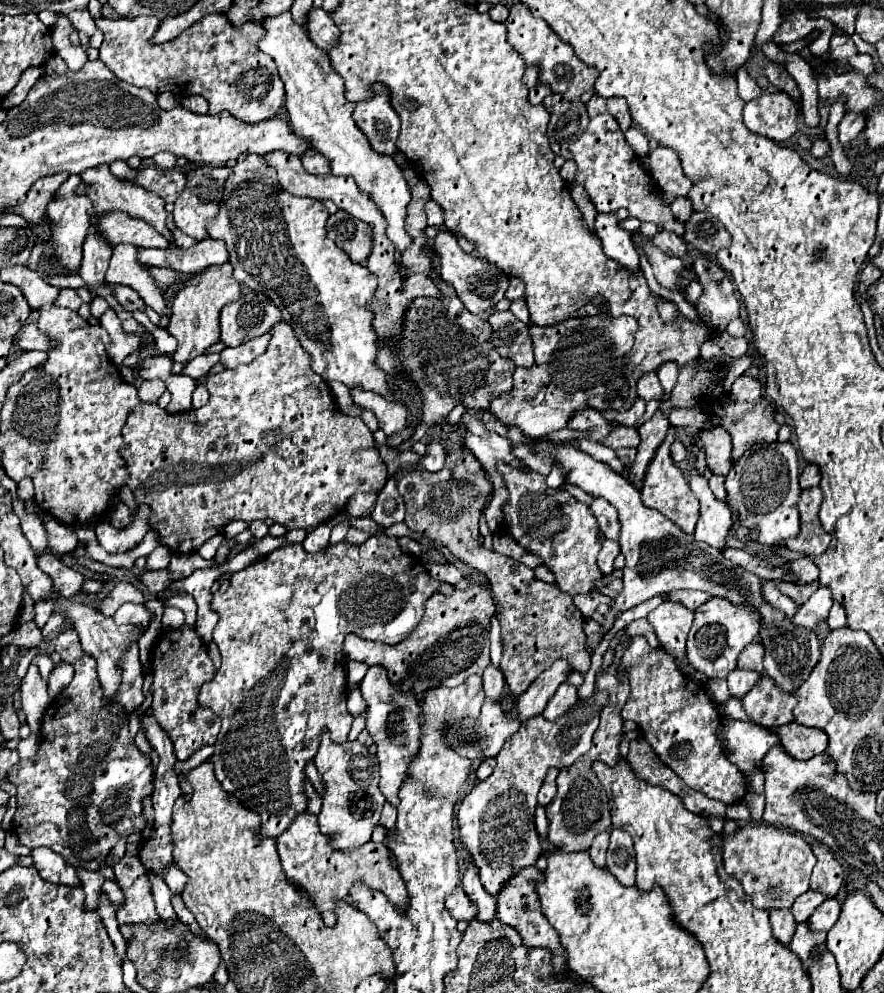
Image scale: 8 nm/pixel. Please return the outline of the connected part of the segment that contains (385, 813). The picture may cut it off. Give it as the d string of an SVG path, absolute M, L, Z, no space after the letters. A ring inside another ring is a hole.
M386 803L384 809L382 809L382 817L380 817L380 825L386 829L386 835L390 837L390 833L394 831L394 825L396 825L396 809Z

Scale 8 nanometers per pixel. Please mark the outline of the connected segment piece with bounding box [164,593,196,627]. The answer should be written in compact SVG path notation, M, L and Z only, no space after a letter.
M174 593L174 595L170 595L166 599L164 607L178 607L178 609L182 609L186 613L188 627L194 627L194 623L196 623L196 603L194 603L192 595L188 595L188 593L180 593L178 595L178 593Z

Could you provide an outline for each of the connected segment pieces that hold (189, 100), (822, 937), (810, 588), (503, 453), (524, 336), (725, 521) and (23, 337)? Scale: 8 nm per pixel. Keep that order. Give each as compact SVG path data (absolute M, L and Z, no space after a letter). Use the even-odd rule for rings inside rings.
M190 95L190 97L184 97L182 99L182 105L186 109L190 109L192 113L208 113L208 101L204 97L198 97L198 95Z
M798 923L798 929L796 929L796 933L794 933L794 941L790 943L790 951L796 953L802 963L806 963L812 945L824 943L824 941L826 941L826 935L828 935L826 931L814 933L814 931L810 931L810 927L808 927L806 923Z
M774 580L781 593L788 595L796 604L797 610L799 610L810 598L812 593L820 586L819 580L814 581L807 586L796 586L792 583L784 583L778 580Z
M478 407L466 409L466 413L460 419L460 425L466 425L466 435L462 437L464 447L478 457L478 461L482 463L482 467L490 475L490 481L500 481L502 479L502 477L498 477L498 473L494 473L494 463L496 461L506 461L508 465L524 467L522 461L518 461L510 453L508 441L504 437L500 437L498 433L488 431L484 427Z
M494 311L488 321L494 331L492 343L496 345L498 353L512 359L518 367L532 367L534 351L528 337L528 325L518 321L512 311Z
M688 461L692 471L690 471L690 489L700 501L700 521L696 525L694 539L708 543L710 547L716 547L724 551L728 531L732 529L732 511L726 503L718 503L714 493L708 487L708 481L700 477L694 469L694 461Z
M24 325L14 343L22 349L22 351L30 351L30 349L38 349L38 351L50 351L54 349L56 341L52 341L52 337L46 337L44 333L40 333L40 329L36 325Z

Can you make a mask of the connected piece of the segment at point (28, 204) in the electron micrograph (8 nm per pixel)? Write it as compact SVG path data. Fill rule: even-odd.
M58 173L58 175L50 175L50 177L42 177L38 179L30 191L24 203L18 203L16 207L6 209L8 213L18 213L22 215L28 223L32 225L44 225L50 223L48 213L46 213L46 205L56 197L58 187L66 181L68 173Z

